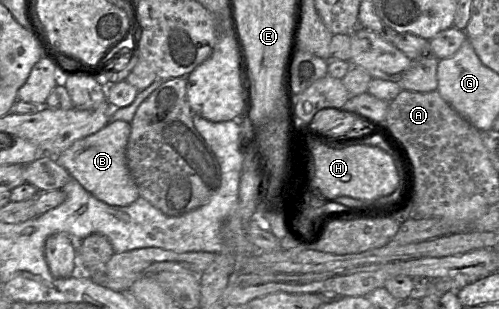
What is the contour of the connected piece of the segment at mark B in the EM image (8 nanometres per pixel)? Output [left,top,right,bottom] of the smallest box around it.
[54,120,140,206]

